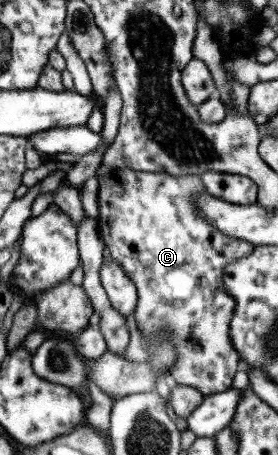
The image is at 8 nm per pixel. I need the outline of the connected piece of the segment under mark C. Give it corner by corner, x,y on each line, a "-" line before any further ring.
114,169
104,174
100,178
97,186
98,215
97,224
99,227
100,237
103,244
108,249
111,258
122,269
126,276
132,281
136,291
136,306
134,311
134,320
136,321
136,329
144,338
148,338
150,342
160,342
162,338
168,338
168,342
174,348
176,359
174,363
167,369
168,375
174,379
174,383
178,385
190,385
199,389
199,392
207,396
208,394
220,393
231,387
232,376
238,369
238,353
234,351
232,343
230,343
229,325
234,310
234,300
228,297
228,293
224,293
224,285
222,285
222,275
225,265
232,263
236,259
246,257
249,251
253,250
253,245
246,241
236,240
233,237
222,235
197,209
193,199
202,191
203,185
201,179
197,175
183,176
166,176
165,173
140,172
130,169

